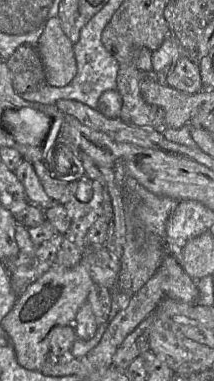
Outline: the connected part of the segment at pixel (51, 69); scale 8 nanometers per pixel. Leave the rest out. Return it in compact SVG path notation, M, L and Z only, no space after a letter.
M58 17L48 20L37 48L45 69L46 82L50 86L64 87L77 73L74 44L64 33Z

